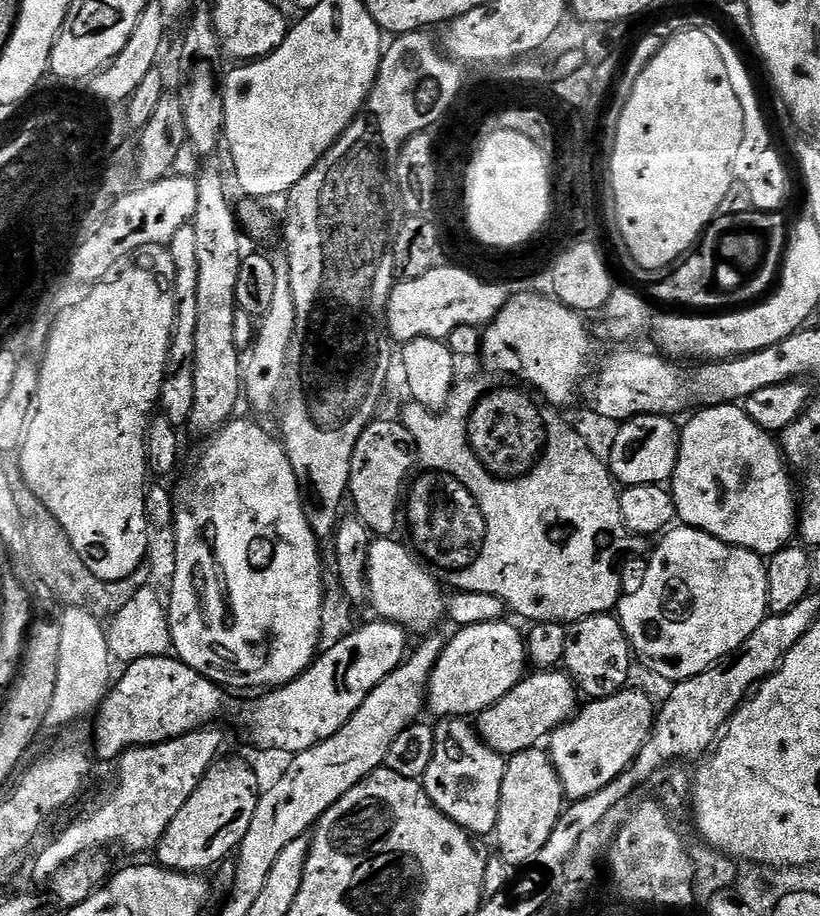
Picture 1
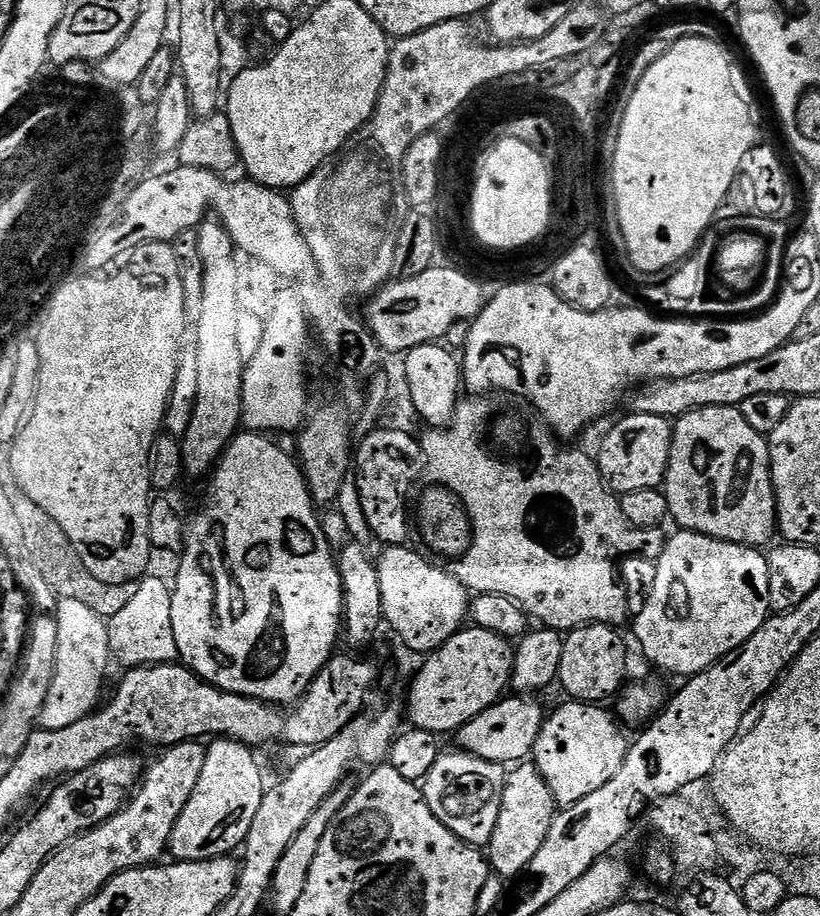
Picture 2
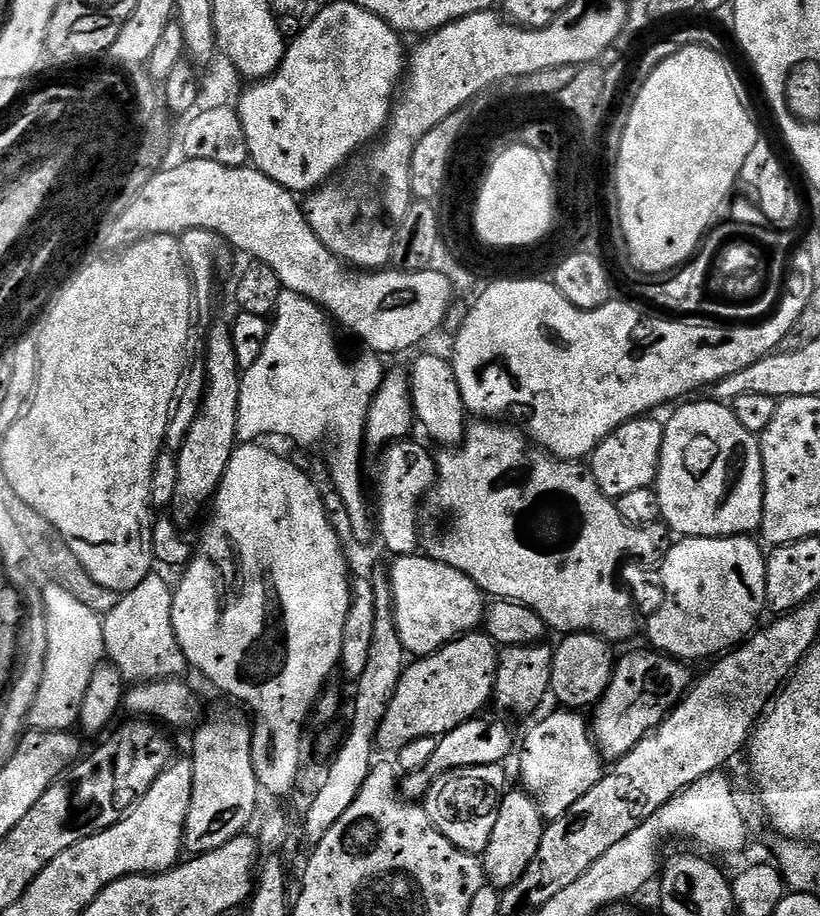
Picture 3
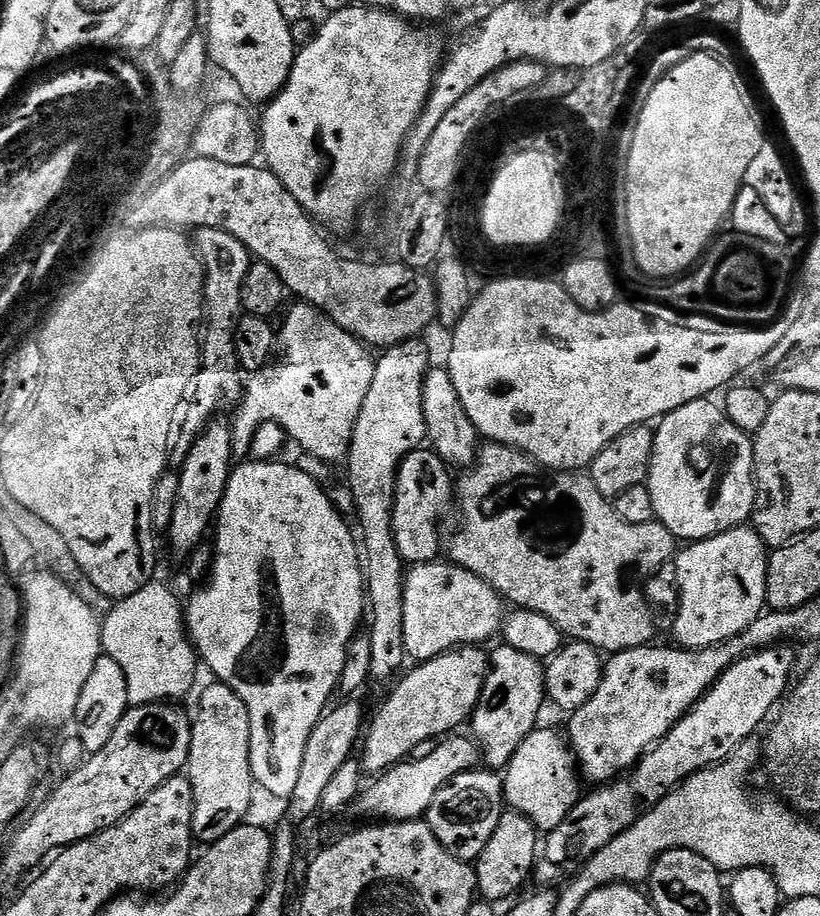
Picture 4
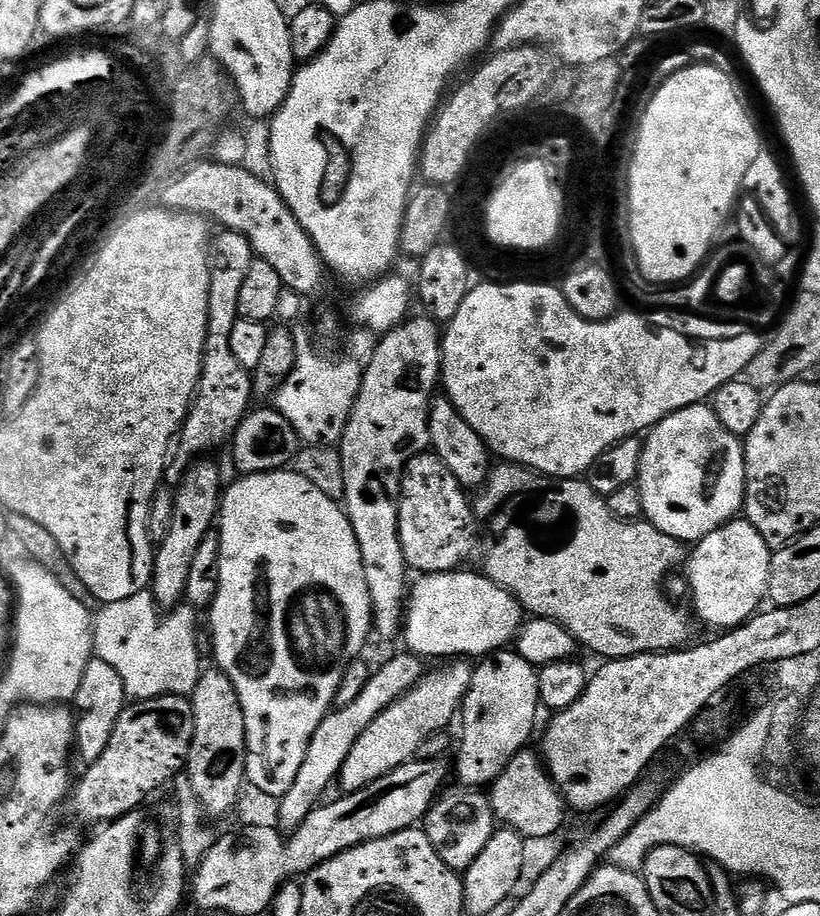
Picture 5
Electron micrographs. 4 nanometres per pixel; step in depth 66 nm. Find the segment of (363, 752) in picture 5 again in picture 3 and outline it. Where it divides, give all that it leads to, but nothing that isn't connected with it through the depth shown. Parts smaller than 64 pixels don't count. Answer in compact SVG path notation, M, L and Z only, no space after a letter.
M465 634L448 644L444 648L439 648L438 651L432 653L431 656L422 656L413 659L411 663L407 665L402 674L402 682L398 682L398 690L394 694L394 698L390 702L390 710L386 710L386 718L382 718L382 726L378 730L376 735L376 743L381 749L384 748L386 751L391 752L391 754L396 754L399 752L400 748L406 746L407 743L414 742L418 739L435 737L439 738L445 736L450 730L454 730L458 726L462 726L468 720L475 720L481 715L480 712L484 707L487 706L488 700L493 699L492 691L496 685L496 667L500 664L500 652L498 651L498 646L489 638L486 634Z

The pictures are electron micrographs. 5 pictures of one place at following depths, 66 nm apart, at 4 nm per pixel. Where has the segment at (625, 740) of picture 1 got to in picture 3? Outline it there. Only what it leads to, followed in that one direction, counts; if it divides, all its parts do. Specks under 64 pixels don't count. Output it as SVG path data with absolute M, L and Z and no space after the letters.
M556 710L549 716L544 716L528 733L524 736L524 749L520 752L520 780L523 791L536 799L536 805L540 807L540 812L545 821L551 822L562 818L582 794L590 794L592 787L604 777L606 771L606 761L596 749L596 742L592 738L590 724L584 720L579 711L576 710Z

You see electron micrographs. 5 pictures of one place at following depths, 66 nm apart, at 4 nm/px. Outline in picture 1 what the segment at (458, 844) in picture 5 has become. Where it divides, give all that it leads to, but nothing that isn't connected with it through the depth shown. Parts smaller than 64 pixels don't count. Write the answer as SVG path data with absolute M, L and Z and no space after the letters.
M444 718L435 725L436 749L433 760L422 777L426 794L456 824L481 838L495 833L498 806L502 798L502 778L506 774L506 760L481 738L467 719Z

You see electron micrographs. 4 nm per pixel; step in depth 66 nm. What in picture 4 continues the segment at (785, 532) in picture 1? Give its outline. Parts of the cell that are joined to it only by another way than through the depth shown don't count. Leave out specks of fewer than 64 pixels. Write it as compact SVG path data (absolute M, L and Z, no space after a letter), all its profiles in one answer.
M705 398L695 400L678 410L674 410L670 415L665 416L663 420L655 425L654 431L654 450L650 458L650 470L648 471L647 485L650 490L650 499L654 502L654 514L656 520L670 530L677 541L695 542L697 540L708 540L711 536L717 536L723 532L728 532L732 528L745 527L751 521L752 511L756 508L756 475L754 474L754 450L752 449L753 437L747 432L738 430L734 422L724 413L723 407L719 403L711 404L711 399Z

